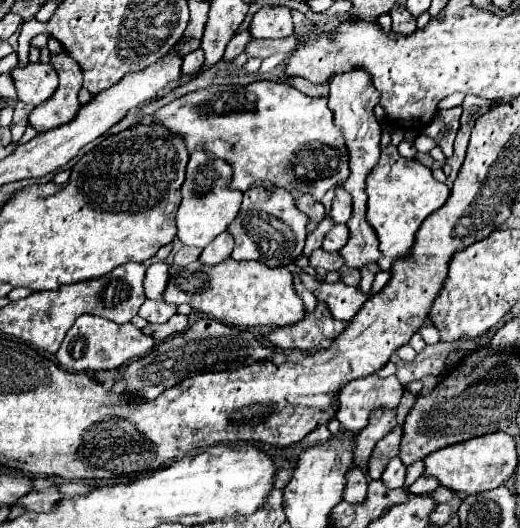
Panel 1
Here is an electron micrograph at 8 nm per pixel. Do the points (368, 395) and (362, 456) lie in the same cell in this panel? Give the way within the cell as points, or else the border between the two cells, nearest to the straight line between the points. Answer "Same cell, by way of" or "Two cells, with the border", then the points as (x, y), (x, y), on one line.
Two cells, with the border (354, 435), (366, 427), (369, 416), (371, 416), (371, 412), (374, 409), (399, 409)

